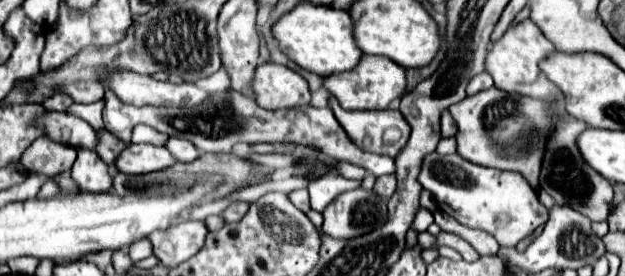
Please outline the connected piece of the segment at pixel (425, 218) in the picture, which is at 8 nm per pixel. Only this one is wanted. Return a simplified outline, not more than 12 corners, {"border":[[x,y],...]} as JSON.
{"border":[[419,207],[411,228],[424,232],[434,222],[433,214]]}

